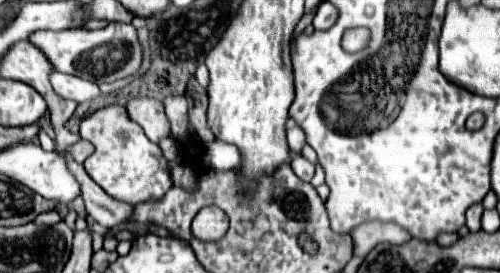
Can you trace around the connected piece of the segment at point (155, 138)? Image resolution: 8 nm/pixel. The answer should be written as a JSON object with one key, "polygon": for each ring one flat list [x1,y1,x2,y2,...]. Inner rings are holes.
{"polygon":[[135,98,127,104,127,112,129,112,129,118,135,120,143,128,145,136,151,142,159,144,163,138,171,136,171,124,169,124,163,104,159,100]]}

